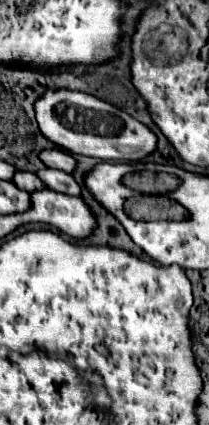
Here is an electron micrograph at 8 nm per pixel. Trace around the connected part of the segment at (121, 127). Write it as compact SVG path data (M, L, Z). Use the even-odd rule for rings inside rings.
M66 88L46 92L38 98L38 102L34 102L34 110L42 134L46 134L52 144L72 154L94 156L100 160L134 162L146 158L156 148L156 136L150 128L134 120L124 110L86 92Z

